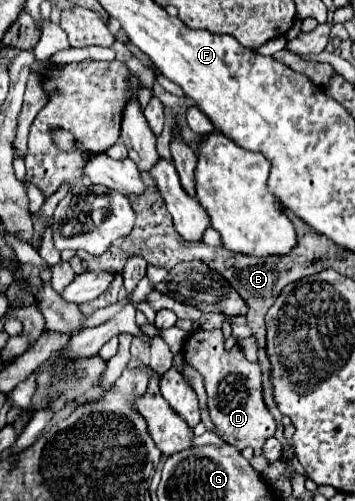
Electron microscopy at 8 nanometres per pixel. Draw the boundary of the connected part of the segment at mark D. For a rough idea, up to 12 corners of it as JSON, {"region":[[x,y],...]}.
{"region":[[193,329],[183,357],[205,379],[219,437],[261,449],[277,421],[259,361]]}

